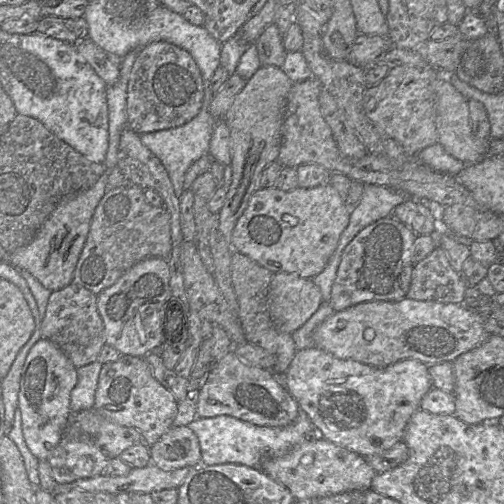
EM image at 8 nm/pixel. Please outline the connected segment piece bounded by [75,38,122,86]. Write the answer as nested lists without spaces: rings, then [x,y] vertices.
[[[88,38],[76,43],[75,47],[108,86],[116,83],[120,76],[122,58],[104,51]]]

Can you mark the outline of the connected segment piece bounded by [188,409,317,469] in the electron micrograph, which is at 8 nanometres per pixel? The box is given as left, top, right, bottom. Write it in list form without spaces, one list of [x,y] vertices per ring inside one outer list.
[[[301,409],[297,419],[284,427],[258,426],[229,415],[197,417],[188,427],[198,437],[203,465],[233,463],[258,469],[262,469],[266,459],[281,457],[317,434],[310,418]]]

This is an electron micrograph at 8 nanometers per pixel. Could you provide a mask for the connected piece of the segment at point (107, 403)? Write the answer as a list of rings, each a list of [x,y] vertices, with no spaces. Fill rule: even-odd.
[[[121,355],[118,360],[103,364],[95,393],[94,409],[115,424],[137,429],[149,448],[173,426],[178,404],[173,393],[153,376],[143,357]]]

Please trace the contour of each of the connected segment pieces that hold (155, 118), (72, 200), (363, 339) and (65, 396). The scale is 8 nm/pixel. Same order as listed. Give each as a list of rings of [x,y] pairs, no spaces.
[[[158,41],[141,48],[127,89],[127,129],[137,134],[176,128],[194,119],[204,98],[201,73],[192,56],[174,44]]]
[[[107,173],[89,189],[65,196],[33,240],[10,253],[10,264],[33,275],[45,288],[57,291],[73,281],[74,271],[86,242],[95,209],[107,192]]]
[[[405,297],[399,301],[363,302],[345,310],[334,312],[313,333],[314,346],[339,359],[350,359],[384,368],[398,361],[418,360],[428,366],[449,362],[481,344],[489,334],[479,315],[463,304],[436,301],[417,301]]]
[[[39,339],[24,362],[18,397],[24,440],[39,460],[47,460],[65,436],[72,415],[71,392],[76,383],[77,368],[65,353],[49,340]]]

